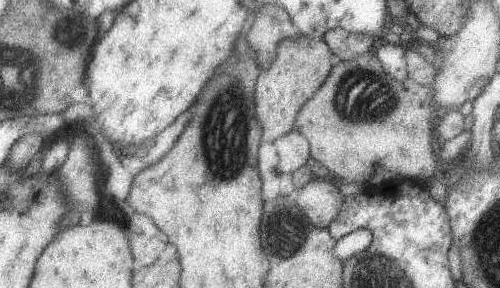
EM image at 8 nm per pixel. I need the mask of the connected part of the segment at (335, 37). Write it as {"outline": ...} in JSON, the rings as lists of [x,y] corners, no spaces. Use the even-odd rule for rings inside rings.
{"outline":[[[342,28],[328,30],[323,40],[334,52],[337,61],[348,61],[357,55],[367,54],[378,44],[373,35],[350,33]]]}

